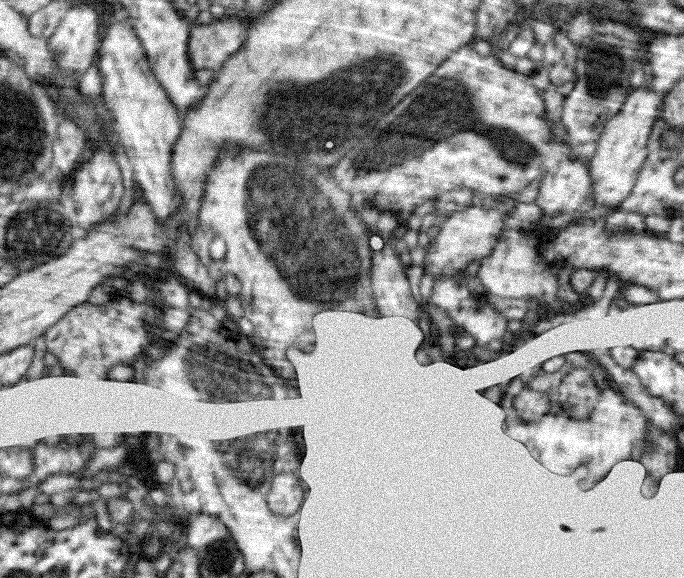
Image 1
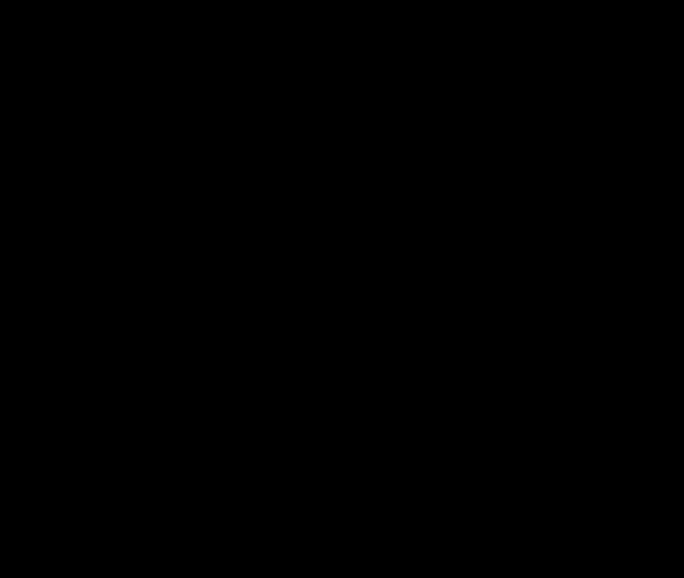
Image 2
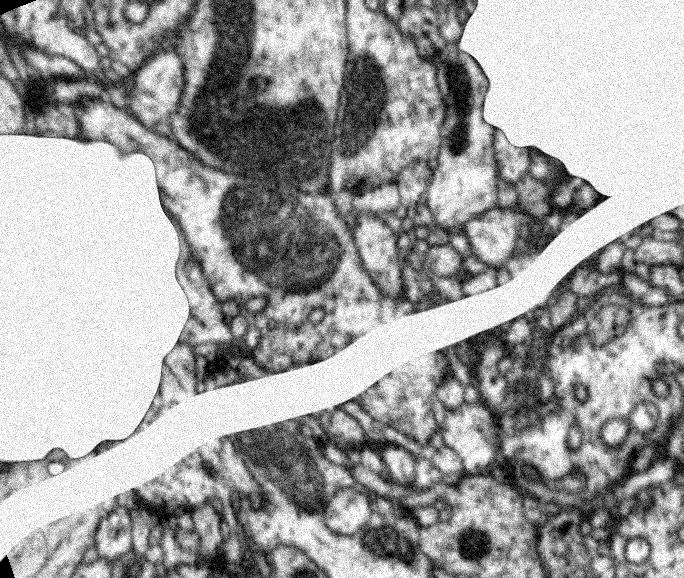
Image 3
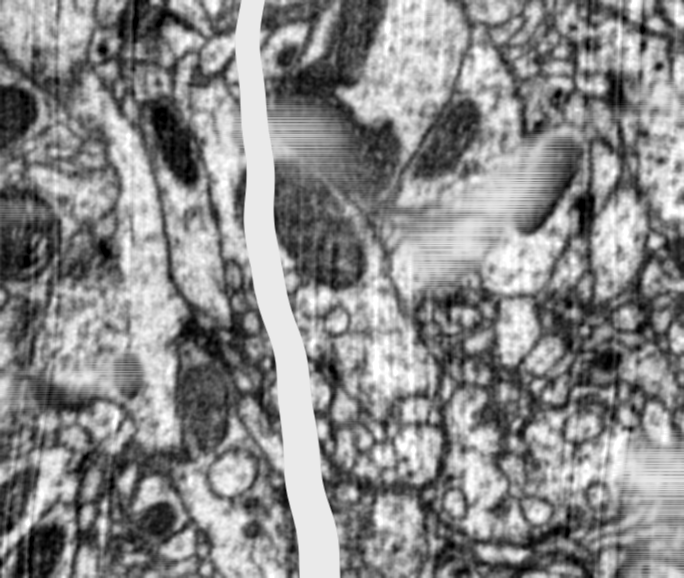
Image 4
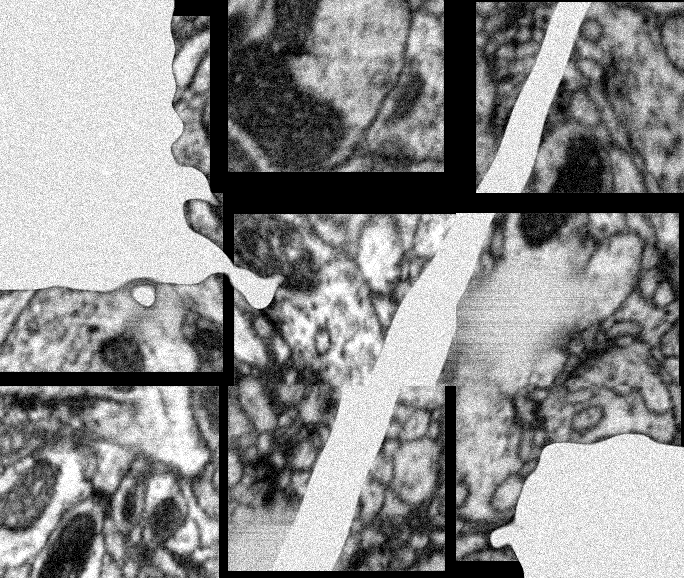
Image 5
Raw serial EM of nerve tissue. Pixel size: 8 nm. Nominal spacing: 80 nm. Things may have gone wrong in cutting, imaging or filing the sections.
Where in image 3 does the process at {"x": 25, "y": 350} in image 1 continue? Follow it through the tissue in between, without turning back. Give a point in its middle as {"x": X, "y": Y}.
{"x": 115, "y": 539}

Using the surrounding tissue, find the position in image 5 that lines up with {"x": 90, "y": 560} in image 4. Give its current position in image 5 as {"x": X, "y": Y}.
{"x": 112, "y": 559}

